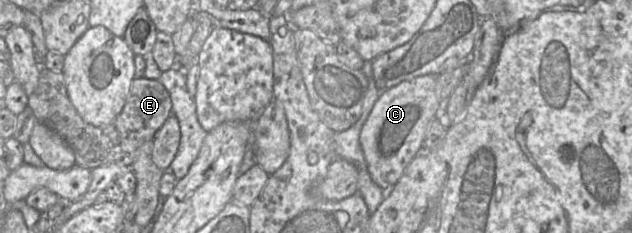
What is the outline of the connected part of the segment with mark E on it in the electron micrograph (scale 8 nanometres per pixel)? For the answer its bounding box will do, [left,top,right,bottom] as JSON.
[27,67,172,170]

